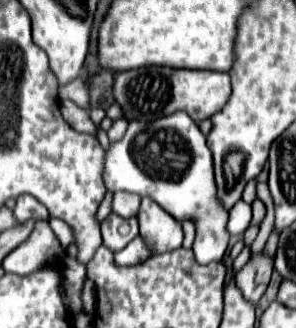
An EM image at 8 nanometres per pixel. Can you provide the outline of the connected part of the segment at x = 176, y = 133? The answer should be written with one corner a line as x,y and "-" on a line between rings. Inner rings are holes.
176,112
164,118
158,118
154,122
130,122
124,138
120,142
114,142
110,150
106,152
104,184
110,192
126,190
126,192
134,192
140,196
148,196
154,202
158,202
176,220
192,220
196,226
196,238
192,246
196,260
200,264
222,260
228,248
228,238
230,238
228,228
226,228
228,212
216,196
212,152
206,146
206,136
200,132
198,124
186,112

